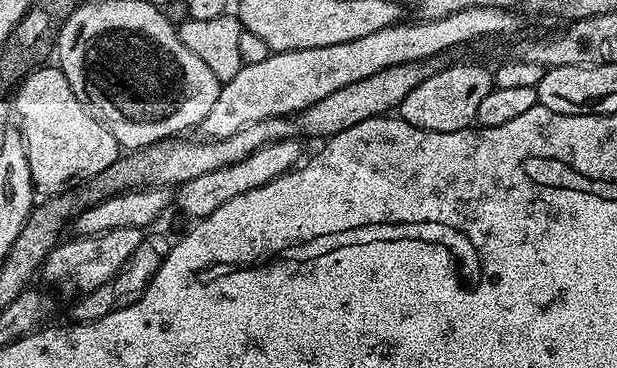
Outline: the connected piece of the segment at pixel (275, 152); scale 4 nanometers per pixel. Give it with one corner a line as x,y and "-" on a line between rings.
298,139
268,143
264,147
252,151
252,155
240,159
240,163
220,167
220,171
208,171
208,175
199,175
197,179
188,179
188,183
177,188
176,205
179,205
188,216
194,217
193,219
212,215
212,211
224,207
224,203
228,203
228,199
236,199
236,195
244,195
244,191
264,187
264,183
276,179
281,173
289,173
303,160
302,145
303,142

